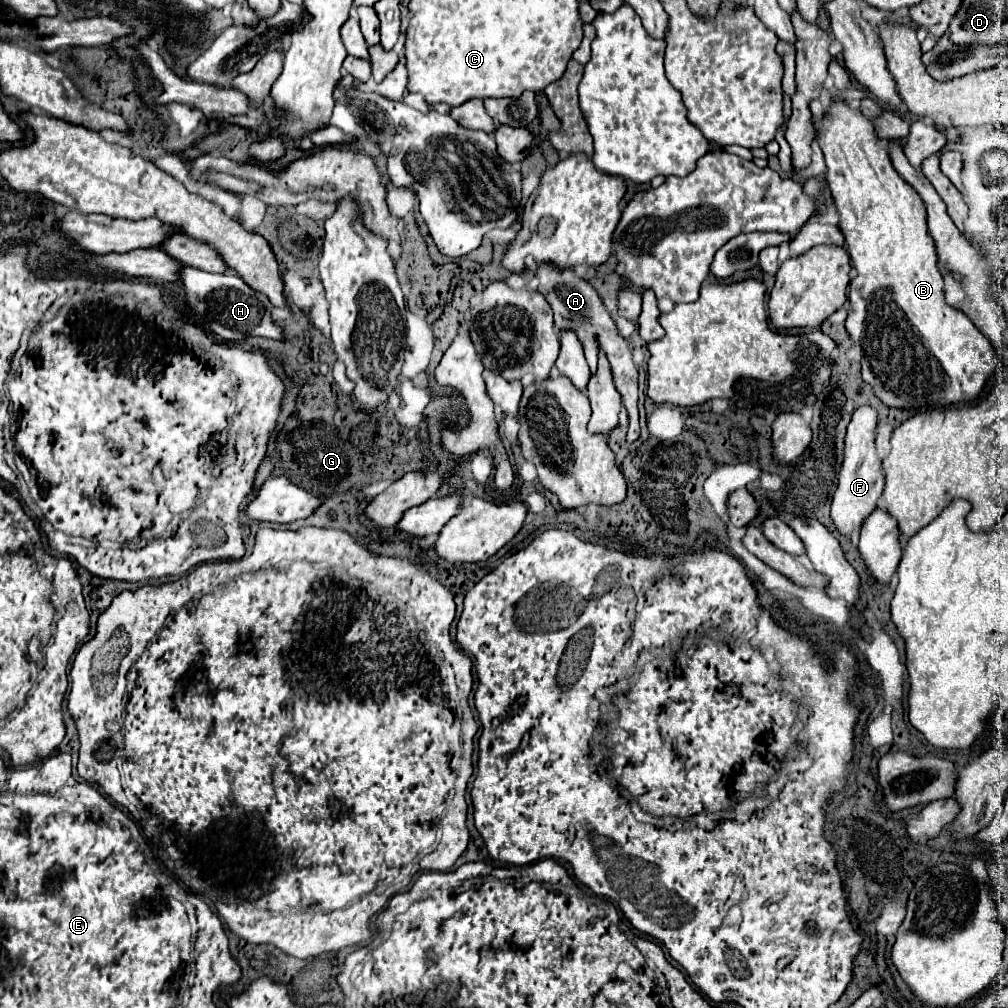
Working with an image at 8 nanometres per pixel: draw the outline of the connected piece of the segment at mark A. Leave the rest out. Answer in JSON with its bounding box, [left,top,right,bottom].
[536,266,640,442]

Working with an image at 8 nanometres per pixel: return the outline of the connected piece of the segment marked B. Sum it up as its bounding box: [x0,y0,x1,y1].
[816,102,998,412]

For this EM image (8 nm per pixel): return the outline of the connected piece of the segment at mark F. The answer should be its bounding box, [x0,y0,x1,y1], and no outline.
[830,406,884,538]

